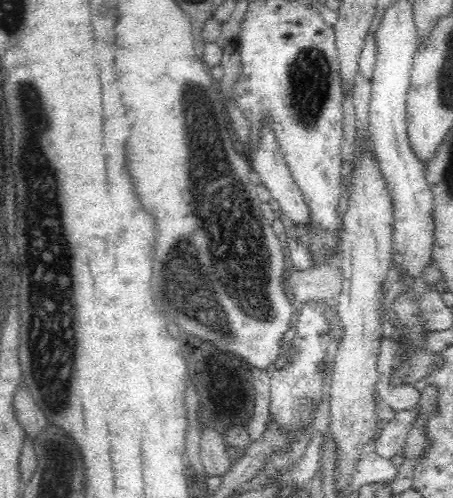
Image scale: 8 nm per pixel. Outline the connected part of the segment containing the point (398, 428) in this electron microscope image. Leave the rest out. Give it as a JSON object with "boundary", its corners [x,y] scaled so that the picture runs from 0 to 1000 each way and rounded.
{"boundary":[[[925,813],[909,823],[879,825],[870,839],[865,837],[861,845],[852,845],[852,853],[848,853],[832,886],[823,892],[830,912],[861,924],[887,906],[901,871],[918,849],[918,837],[927,837]]]}

